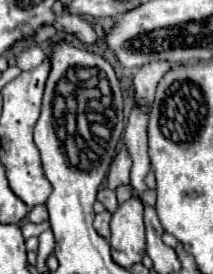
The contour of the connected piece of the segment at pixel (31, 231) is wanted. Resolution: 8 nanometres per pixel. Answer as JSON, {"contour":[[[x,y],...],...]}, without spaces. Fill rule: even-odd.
{"contour":[[[26,221],[26,223],[20,223],[20,227],[22,227],[22,235],[28,239],[32,235],[38,237],[42,231],[50,229],[50,223],[48,221],[44,221],[44,223],[30,223],[30,221]]]}

